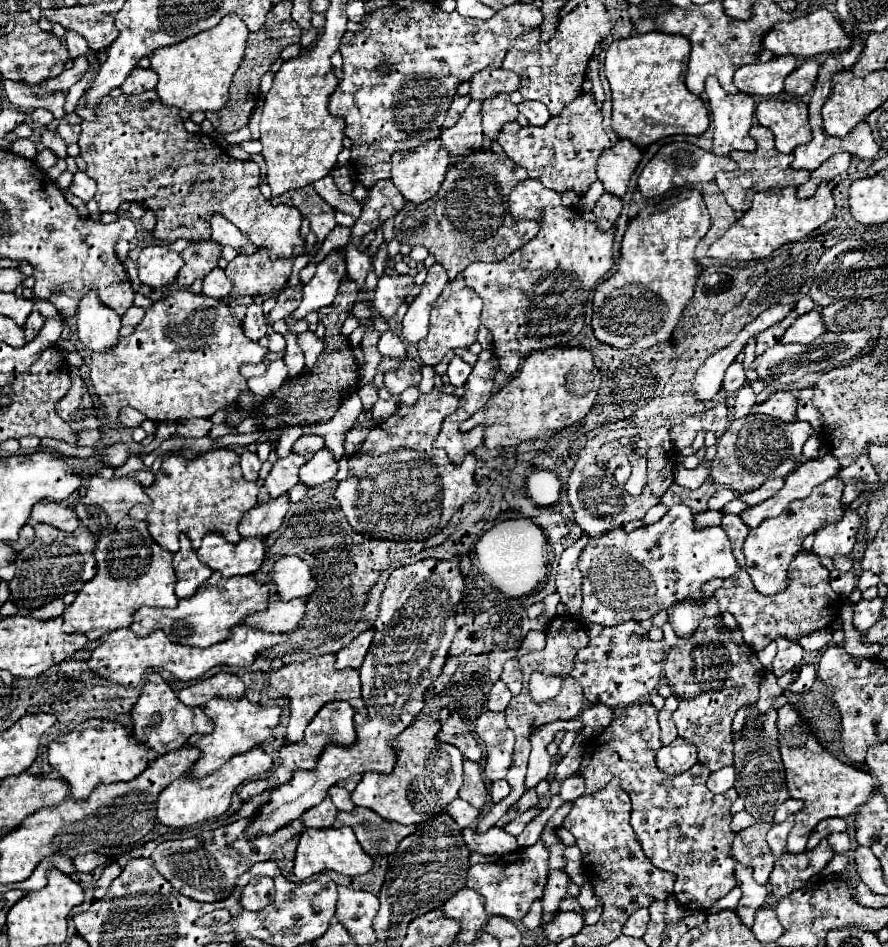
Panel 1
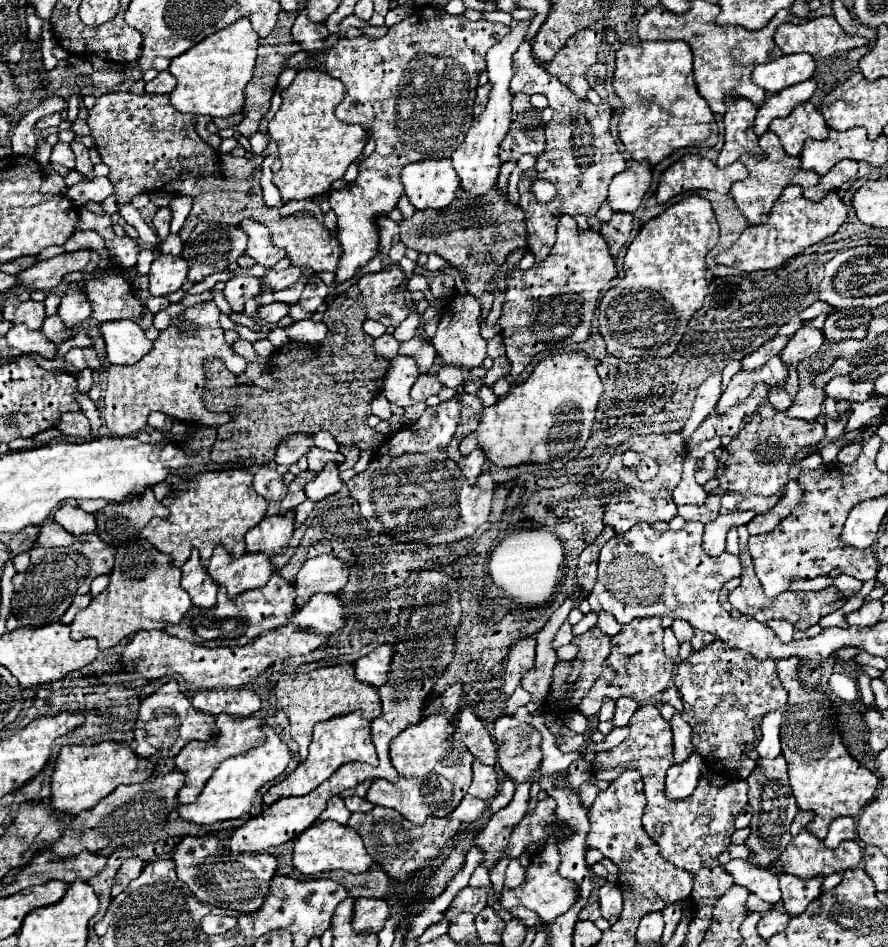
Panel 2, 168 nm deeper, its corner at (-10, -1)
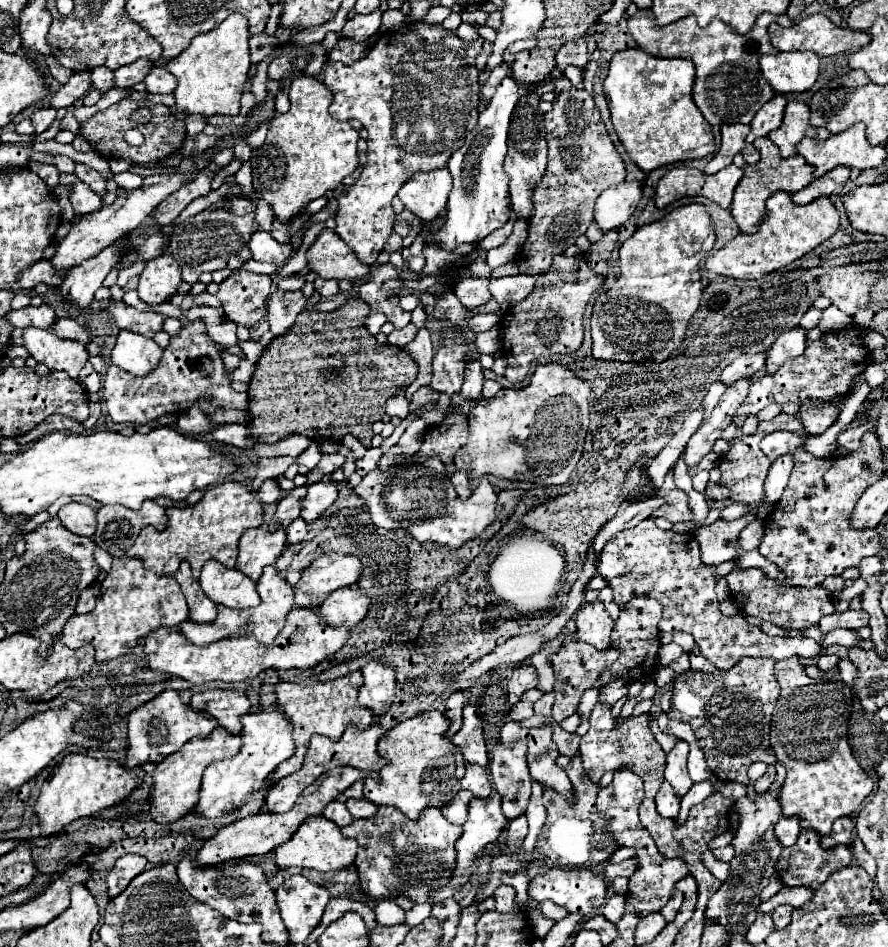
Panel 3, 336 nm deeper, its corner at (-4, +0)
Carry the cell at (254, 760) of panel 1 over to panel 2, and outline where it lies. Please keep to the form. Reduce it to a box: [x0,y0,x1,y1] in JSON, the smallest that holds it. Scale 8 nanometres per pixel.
[178,725,292,825]

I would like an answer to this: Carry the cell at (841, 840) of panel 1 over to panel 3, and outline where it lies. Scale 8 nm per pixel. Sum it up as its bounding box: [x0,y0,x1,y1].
[778,830,852,888]

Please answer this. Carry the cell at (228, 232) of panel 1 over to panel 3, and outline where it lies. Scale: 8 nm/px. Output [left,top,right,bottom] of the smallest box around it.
[250,230,294,264]

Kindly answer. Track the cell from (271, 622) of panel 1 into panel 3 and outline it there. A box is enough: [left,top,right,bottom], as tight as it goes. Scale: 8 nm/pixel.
[320,584,370,628]

